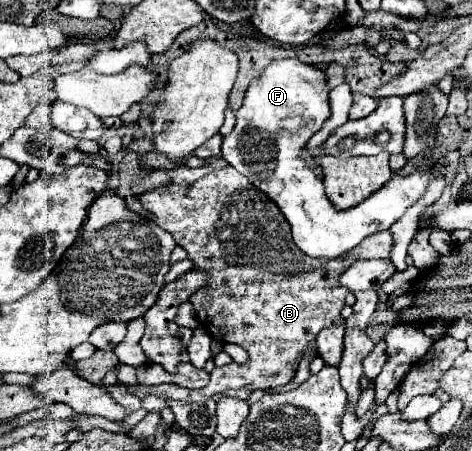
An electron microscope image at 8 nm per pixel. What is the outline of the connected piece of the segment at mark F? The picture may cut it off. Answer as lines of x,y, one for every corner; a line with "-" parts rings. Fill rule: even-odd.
275,60
251,80
243,106
237,110
237,124
221,142
221,156
279,206
291,226
293,242
307,256
315,258
341,256
355,248
363,238
389,230
391,224
395,224
405,210
425,194
431,176
445,174
435,166
411,176
393,174
393,178
379,188
379,192
363,200
363,204
351,210
337,210
325,198
323,182
315,182
319,178
301,158
307,142
323,128
329,116
331,108
325,72
301,60

